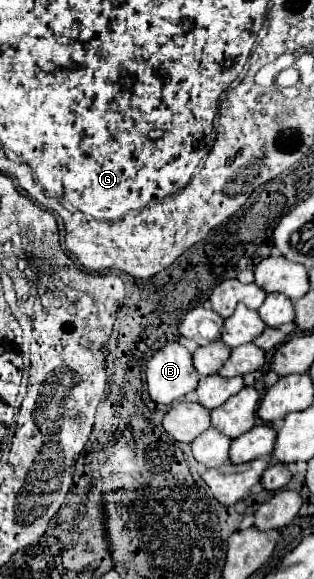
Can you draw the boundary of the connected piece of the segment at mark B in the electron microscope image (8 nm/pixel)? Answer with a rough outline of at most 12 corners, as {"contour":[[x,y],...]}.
{"contour":[[166,344],[146,362],[148,394],[172,404],[196,390],[192,354]]}

